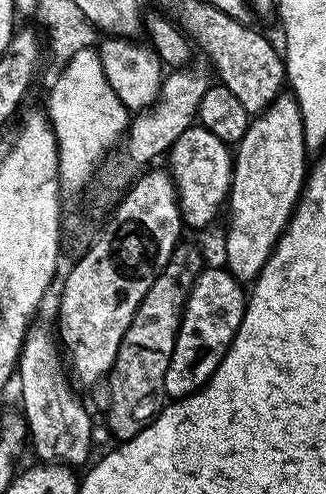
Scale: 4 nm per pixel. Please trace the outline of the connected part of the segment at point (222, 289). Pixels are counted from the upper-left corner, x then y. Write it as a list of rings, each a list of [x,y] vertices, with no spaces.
[[[227,268],[201,270],[190,288],[190,296],[184,305],[184,315],[178,328],[174,352],[170,356],[170,368],[166,368],[164,393],[169,399],[185,398],[200,390],[214,376],[218,364],[226,356],[238,328],[246,305],[245,287]]]

